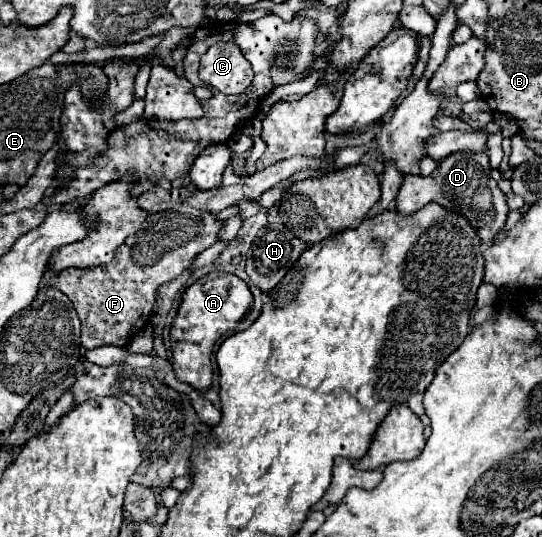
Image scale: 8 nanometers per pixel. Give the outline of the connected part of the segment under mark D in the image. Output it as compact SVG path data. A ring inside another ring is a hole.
M452 153L448 157L444 157L442 161L438 161L438 167L432 175L428 177L420 177L420 175L406 175L402 179L402 187L396 195L396 209L404 215L410 215L418 209L422 209L426 203L436 201L442 203L444 207L450 207L462 215L466 215L466 219L470 219L470 223L474 223L474 227L478 227L478 235L482 239L482 243L492 243L496 233L504 227L506 215L508 215L508 205L506 205L506 195L500 191L498 183L492 179L492 167L490 167L490 159L488 153Z

